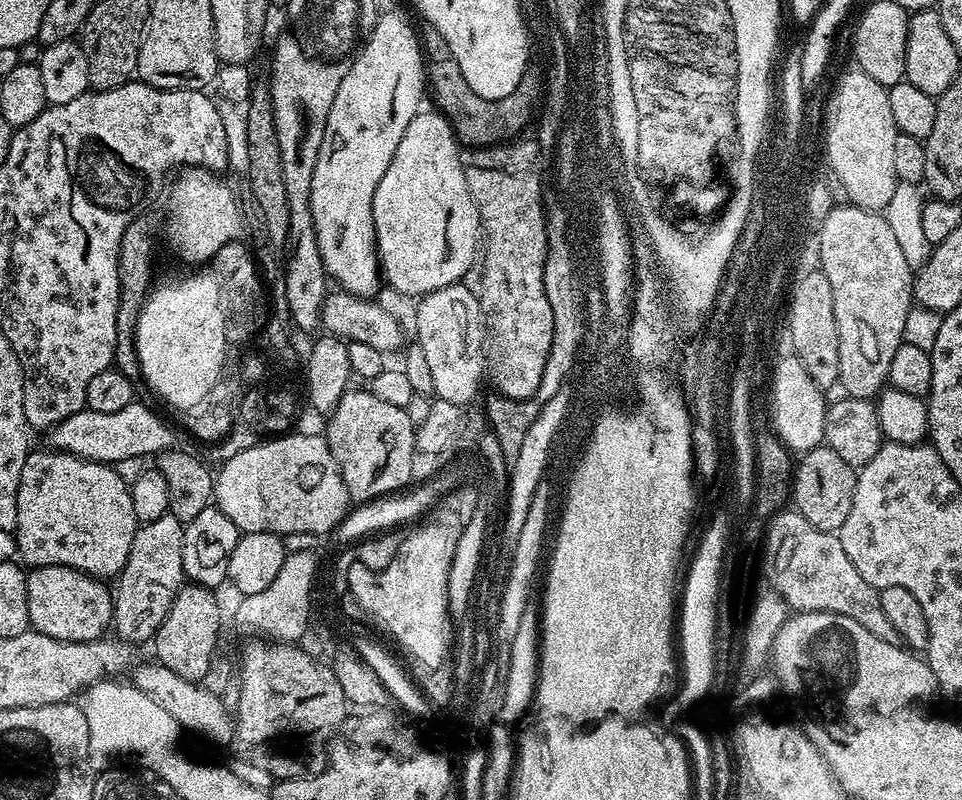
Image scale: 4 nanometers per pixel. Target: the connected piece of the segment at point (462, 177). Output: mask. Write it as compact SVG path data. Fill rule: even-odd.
M421 110L417 112L415 118L406 126L406 134L402 134L402 142L398 142L398 150L394 150L394 158L382 174L382 182L378 182L378 190L374 190L374 202L372 203L372 213L374 214L374 230L376 231L376 254L380 258L380 271L382 280L389 289L399 292L401 296L407 298L419 298L426 296L436 290L442 290L441 284L447 284L449 280L455 280L460 272L469 271L468 261L471 260L473 245L476 240L476 233L482 230L476 225L476 214L478 209L472 207L470 200L470 188L467 186L468 174L466 164L460 161L461 145L458 143L456 133L452 131L452 125L448 123L448 117L439 110Z

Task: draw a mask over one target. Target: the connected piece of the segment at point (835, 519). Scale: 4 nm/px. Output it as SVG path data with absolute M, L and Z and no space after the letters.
M826 446L812 448L799 457L794 468L794 483L791 499L795 511L823 532L836 532L846 522L846 514L850 514L850 502L854 502L854 486L856 485L857 469L851 468L834 450Z

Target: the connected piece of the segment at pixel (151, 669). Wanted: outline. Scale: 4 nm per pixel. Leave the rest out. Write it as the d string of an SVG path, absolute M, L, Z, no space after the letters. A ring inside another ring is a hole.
M156 662L151 663L141 663L133 669L132 680L136 687L155 698L158 706L178 721L181 729L200 734L218 744L229 745L234 738L234 718L229 707L227 710L223 697L211 694L195 681L174 674L168 667L162 667Z

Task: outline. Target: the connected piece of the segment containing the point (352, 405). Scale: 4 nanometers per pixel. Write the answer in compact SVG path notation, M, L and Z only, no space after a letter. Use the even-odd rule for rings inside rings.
M363 390L358 398L351 396L345 396L337 403L327 417L329 420L324 430L325 440L331 448L336 465L339 466L349 499L354 502L363 502L405 489L411 483L409 480L414 468L414 454L416 455L417 451L415 420L413 422L406 408L390 405L383 400L380 404L374 403L374 395L369 391ZM367 417L372 417L374 421L381 422L384 426L364 426Z

